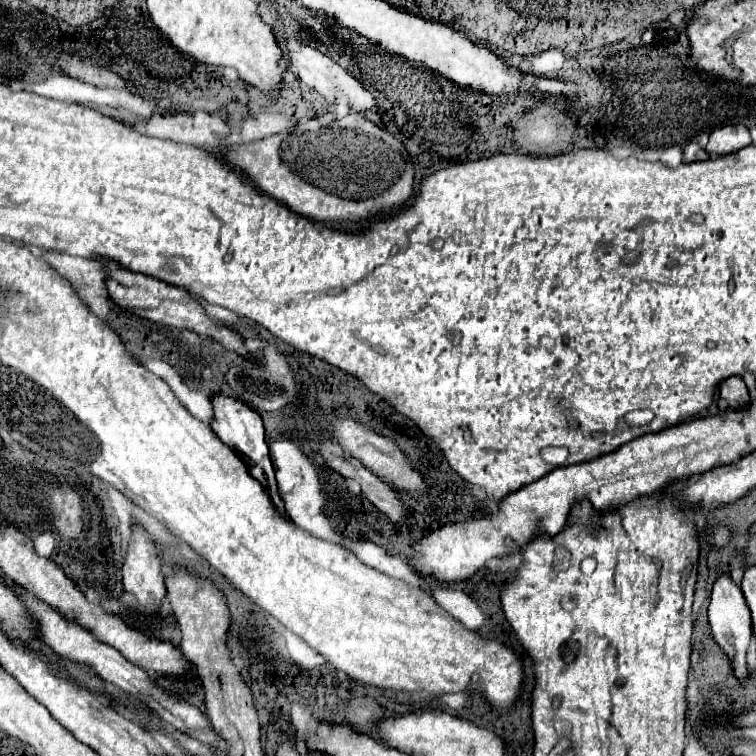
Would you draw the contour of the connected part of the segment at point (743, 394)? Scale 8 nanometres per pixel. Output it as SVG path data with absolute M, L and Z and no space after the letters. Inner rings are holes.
M730 376L718 386L718 408L724 412L728 408L742 408L750 402L746 384L740 376Z

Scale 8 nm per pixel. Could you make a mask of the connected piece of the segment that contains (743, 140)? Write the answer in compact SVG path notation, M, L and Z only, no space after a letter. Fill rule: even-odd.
M742 124L722 126L710 134L710 142L706 146L706 152L712 158L716 158L716 156L726 156L730 152L738 152L748 144L752 144L752 140L750 140L746 126L742 126Z

